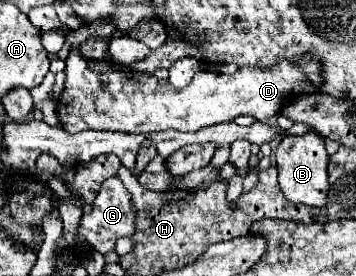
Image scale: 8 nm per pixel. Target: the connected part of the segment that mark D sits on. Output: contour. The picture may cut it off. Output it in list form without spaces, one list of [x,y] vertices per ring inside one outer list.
[[[72,50],[66,58],[66,82],[64,92],[56,100],[56,114],[66,132],[80,132],[80,130],[112,130],[112,132],[128,132],[128,134],[150,134],[160,130],[180,130],[180,132],[196,132],[204,126],[232,122],[236,116],[252,116],[260,122],[270,120],[272,116],[280,114],[280,110],[298,96],[314,94],[322,86],[322,62],[312,54],[296,56],[296,58],[278,58],[272,68],[252,68],[244,66],[238,68],[234,74],[218,74],[218,72],[196,72],[192,82],[178,90],[168,80],[158,80],[152,74],[120,70],[110,74],[96,74],[88,68],[86,60]]]

